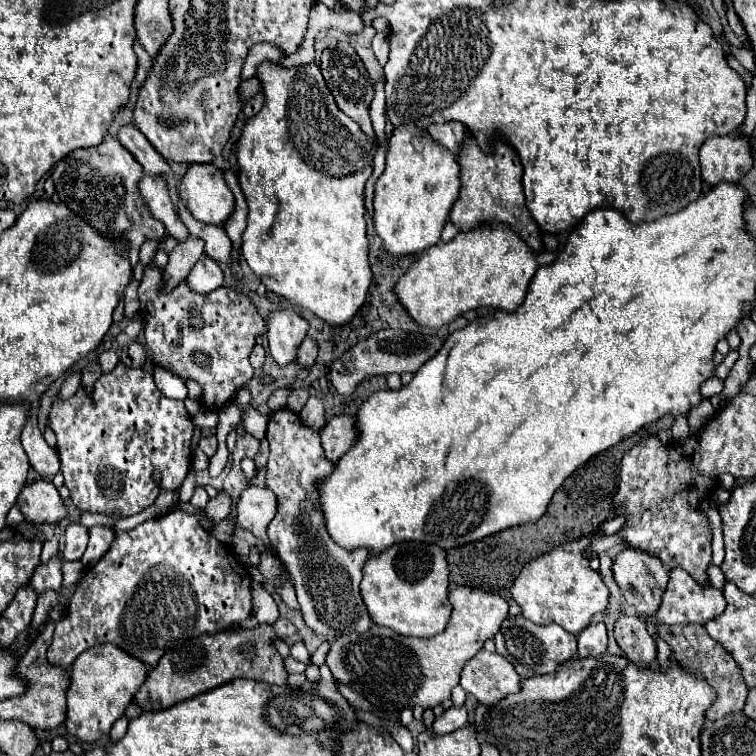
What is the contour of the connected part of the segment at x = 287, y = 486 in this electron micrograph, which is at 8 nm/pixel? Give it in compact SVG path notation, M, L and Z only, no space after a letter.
M279 409L269 419L267 439L271 453L267 461L267 487L277 495L277 515L269 523L267 535L291 575L305 623L327 639L353 631L365 633L373 621L359 593L359 583L369 549L349 551L331 539L319 505L319 483L331 475L335 463L325 457L319 433L301 423L299 415L289 409Z

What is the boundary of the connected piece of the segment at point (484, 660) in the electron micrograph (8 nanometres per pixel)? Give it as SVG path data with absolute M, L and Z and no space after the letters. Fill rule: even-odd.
M481 649L461 671L461 687L473 693L485 707L497 705L511 693L519 693L521 677L499 653Z

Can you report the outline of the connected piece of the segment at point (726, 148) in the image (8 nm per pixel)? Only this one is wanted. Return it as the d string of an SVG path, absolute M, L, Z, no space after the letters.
M737 135L707 139L699 149L699 159L701 177L709 185L717 185L721 181L737 183L753 167L751 147L747 139Z

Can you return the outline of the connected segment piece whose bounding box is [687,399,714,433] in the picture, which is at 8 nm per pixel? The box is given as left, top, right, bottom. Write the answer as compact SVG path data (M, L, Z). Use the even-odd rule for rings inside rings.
M708 399L693 407L687 417L691 432L695 433L713 415L714 409Z

